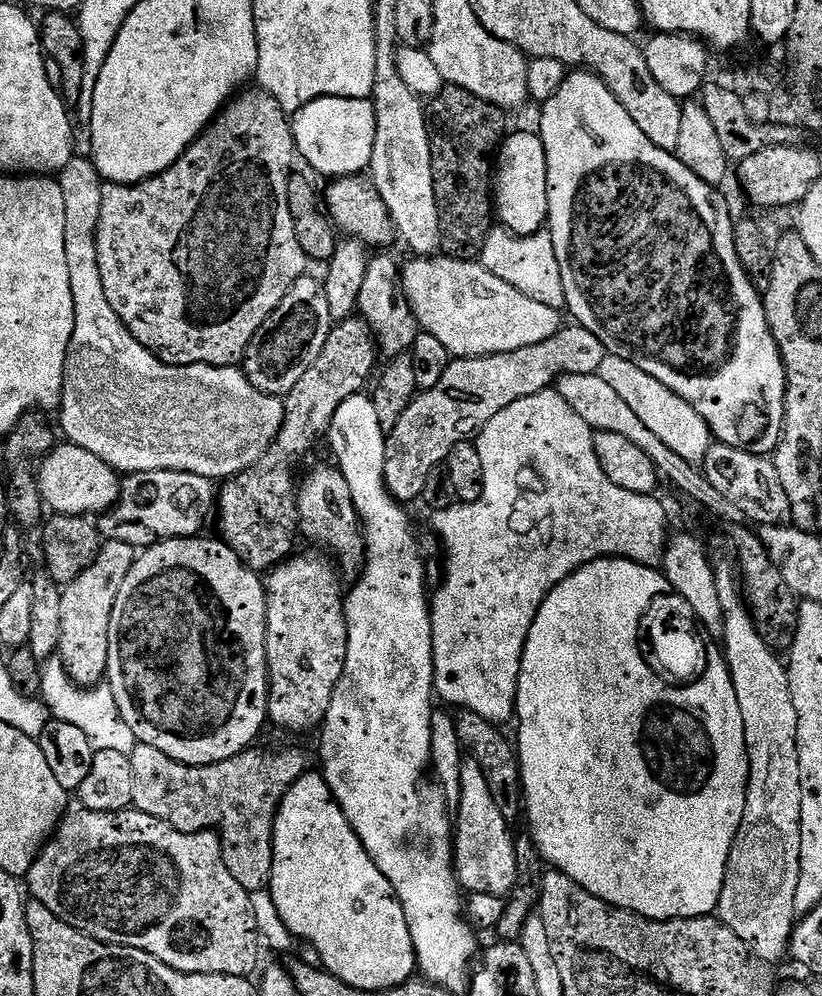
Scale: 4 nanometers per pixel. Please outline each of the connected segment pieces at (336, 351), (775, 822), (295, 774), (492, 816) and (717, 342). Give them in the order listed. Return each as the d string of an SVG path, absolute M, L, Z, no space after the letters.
M359 318L339 321L326 338L318 362L314 362L314 366L302 374L298 386L283 397L284 421L268 453L253 468L223 481L218 492L219 535L253 572L267 573L293 555L300 515L296 509L298 480L292 477L292 471L315 446L316 439L327 433L334 414L338 414L338 406L342 406L346 398L361 395L369 387L377 371L376 360L376 337L372 335L370 325Z
M731 559L715 565L716 581L718 582L718 598L722 601L724 614L724 635L722 637L722 651L728 661L728 669L734 682L734 694L738 694L738 707L742 709L742 726L746 734L746 750L748 751L748 793L746 794L746 814L742 814L742 826L738 826L738 834L734 838L734 846L730 850L730 858L726 866L726 878L722 882L722 894L716 907L718 918L747 946L758 959L767 964L776 966L783 956L787 957L792 943L792 930L798 923L794 910L794 893L798 891L798 874L802 862L802 770L798 766L798 710L794 710L794 694L790 694L790 678L785 661L768 645L758 634L752 612L748 608L748 601L744 599L741 581L738 579L738 568Z
M137 743L133 750L132 769L134 770L134 798L132 808L142 814L150 814L179 832L207 832L215 830L220 838L220 846L224 849L224 861L242 882L242 886L250 893L263 892L271 885L272 867L274 866L274 818L286 790L298 782L298 778L310 771L308 756L300 748L284 748L281 752L256 752L249 750L239 752L234 758L223 760L217 764L183 764L162 750L154 750L154 746Z
M473 758L465 759L460 765L458 803L454 808L454 867L461 889L468 894L507 897L517 884L514 832L502 818L482 767Z
M576 70L571 74L565 75L562 86L554 94L554 98L543 101L542 108L544 108L544 113L540 116L538 135L542 143L544 143L544 149L546 150L546 174L548 175L548 222L546 231L550 234L550 238L554 242L554 254L558 258L558 270L562 270L562 286L564 287L563 303L565 305L568 304L569 310L572 311L571 319L583 326L586 330L590 330L590 334L594 334L594 338L598 338L598 342L602 342L607 355L626 358L626 362L634 362L634 366L638 366L638 370L646 370L646 374L658 378L658 382L662 382L662 386L674 390L674 394L678 394L678 398L690 402L690 406L694 406L694 410L698 410L698 414L702 414L706 426L712 431L713 437L719 443L729 444L732 448L741 448L743 452L753 452L756 456L768 456L769 454L775 453L776 447L780 444L780 435L784 432L786 370L780 357L778 342L774 342L774 334L768 325L766 310L764 309L764 297L759 289L752 284L747 270L743 268L742 262L739 261L738 251L735 250L734 215L732 216L727 202L724 201L723 194L720 193L721 189L702 182L702 178L698 178L698 174L694 174L694 170L690 170L690 166L682 166L682 162L676 157L675 152L667 152L658 146L654 146L654 142L650 142L650 138L646 138L646 134L642 134L642 130L638 130L638 122L634 122L634 118L630 118L630 114L626 114L622 102L618 102L618 98L614 98L612 91L600 81L599 76L593 74L591 71Z

